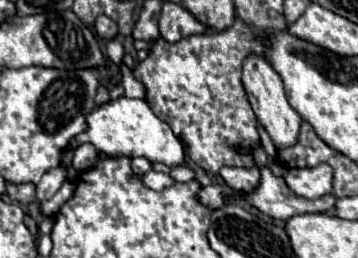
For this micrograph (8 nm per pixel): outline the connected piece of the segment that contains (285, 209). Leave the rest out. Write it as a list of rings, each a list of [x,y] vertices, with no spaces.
[[[269,169],[261,171],[261,185],[249,195],[251,203],[273,219],[287,221],[303,213],[327,213],[335,207],[335,197],[324,195],[319,199],[305,199],[295,195],[283,177],[275,177]]]

